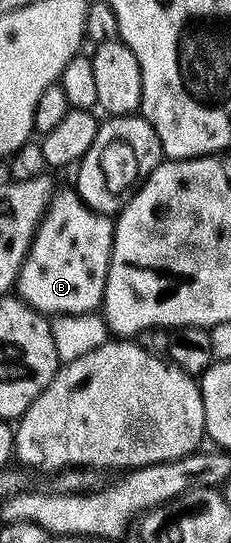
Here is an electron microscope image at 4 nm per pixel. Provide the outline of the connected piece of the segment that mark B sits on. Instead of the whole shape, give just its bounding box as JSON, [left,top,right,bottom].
[16,188,113,317]

